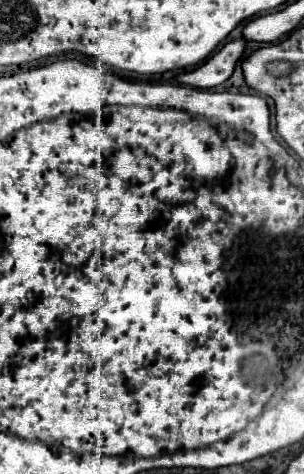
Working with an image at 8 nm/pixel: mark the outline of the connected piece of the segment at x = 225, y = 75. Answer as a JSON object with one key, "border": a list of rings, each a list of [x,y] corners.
{"border":[[[244,40],[226,42],[208,62],[204,62],[196,70],[182,72],[176,80],[180,84],[192,86],[192,88],[212,88],[212,86],[218,86],[218,84],[226,82],[232,76],[234,66],[236,66],[238,58],[242,56],[242,52],[244,52]]]}

